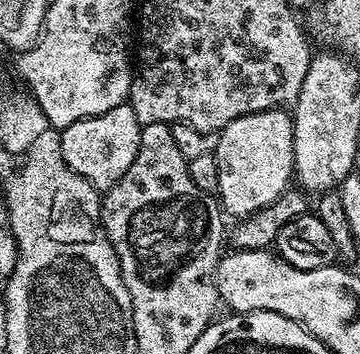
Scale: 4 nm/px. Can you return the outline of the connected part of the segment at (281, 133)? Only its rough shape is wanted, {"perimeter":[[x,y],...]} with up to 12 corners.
{"perimeter":[[283,108],[219,130],[218,200],[253,217],[290,188],[296,163]]}

